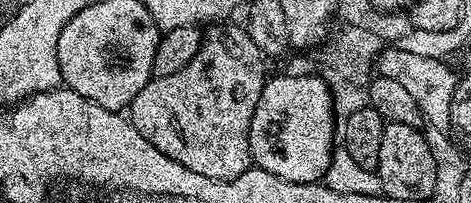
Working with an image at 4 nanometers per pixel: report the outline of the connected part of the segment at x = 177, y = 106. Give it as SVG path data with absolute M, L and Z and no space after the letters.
M230 22L207 27L196 58L192 58L184 70L176 70L176 74L151 78L128 109L130 123L148 138L148 142L152 142L152 146L156 146L156 150L160 150L160 154L168 154L172 162L180 162L180 166L188 166L188 170L196 170L196 174L204 174L204 178L213 180L235 180L251 168L252 114L256 114L256 102L260 102L260 94L268 79L268 60L260 46L256 46L245 27L237 28L226 23Z

